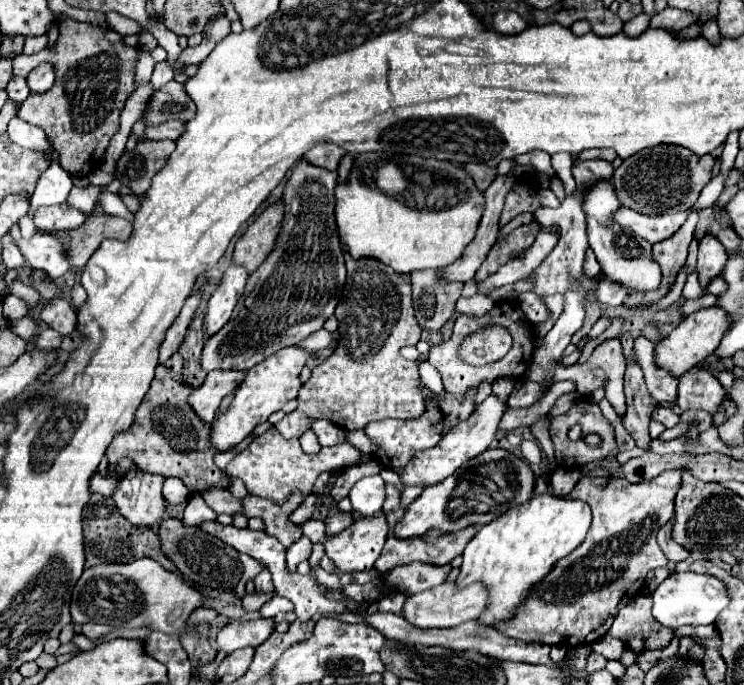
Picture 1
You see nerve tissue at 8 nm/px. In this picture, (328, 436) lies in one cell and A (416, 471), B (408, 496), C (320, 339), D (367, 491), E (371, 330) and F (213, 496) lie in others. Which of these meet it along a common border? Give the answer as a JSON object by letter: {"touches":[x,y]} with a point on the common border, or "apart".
{"A":"apart","B":"apart","C":"apart","D":"apart","E":{"touches":[328,421]},"F":"apart"}

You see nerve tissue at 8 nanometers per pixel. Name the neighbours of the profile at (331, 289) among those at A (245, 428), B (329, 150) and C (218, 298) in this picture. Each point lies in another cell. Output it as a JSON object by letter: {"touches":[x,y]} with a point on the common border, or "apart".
{"A":{"touches":[268,356]},"B":{"touches":[319,165]},"C":{"touches":[234,308]}}

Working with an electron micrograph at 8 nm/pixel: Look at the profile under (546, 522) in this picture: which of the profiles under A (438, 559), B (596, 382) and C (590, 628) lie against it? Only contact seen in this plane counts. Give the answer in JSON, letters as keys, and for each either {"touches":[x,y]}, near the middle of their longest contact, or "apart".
{"A":{"touches":[469,541]},"B":"apart","C":{"touches":[557,561]}}

